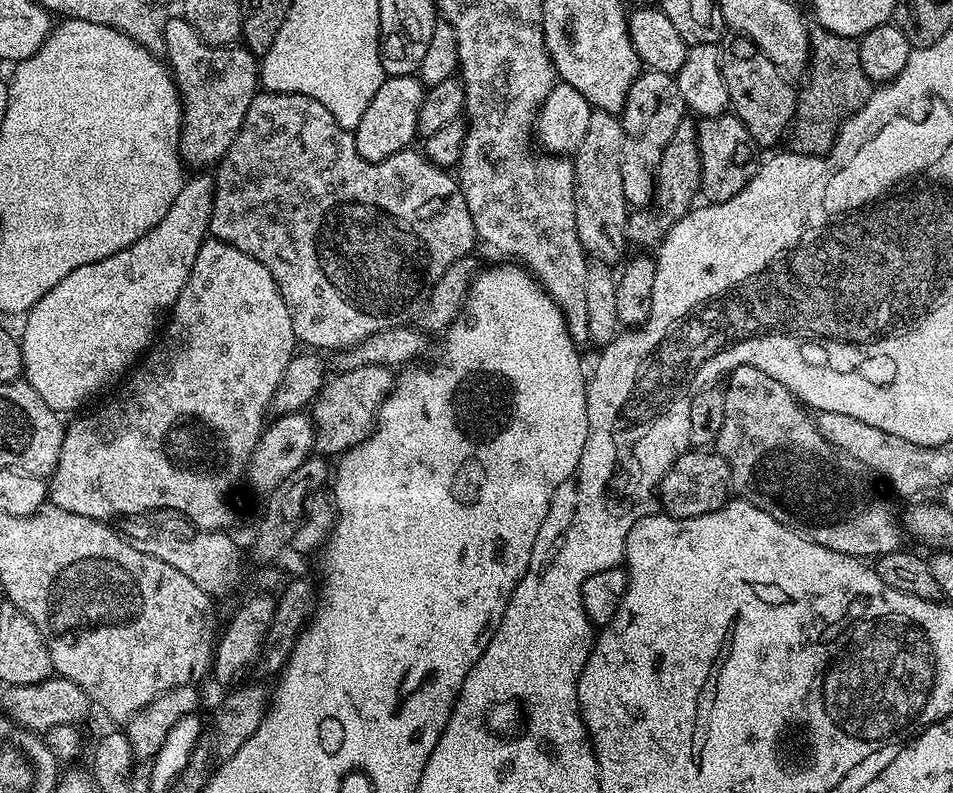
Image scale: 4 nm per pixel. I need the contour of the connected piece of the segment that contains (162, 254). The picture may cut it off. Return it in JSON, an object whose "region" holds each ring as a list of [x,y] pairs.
{"region":[[[208,174],[193,176],[196,177],[193,180],[191,177],[180,189],[178,198],[170,206],[166,218],[158,222],[158,226],[138,238],[138,242],[98,262],[90,262],[86,266],[70,270],[70,274],[66,274],[66,278],[62,278],[62,282],[58,282],[58,286],[47,292],[26,314],[25,320],[28,321],[24,324],[24,336],[22,332],[20,340],[24,355],[23,379],[34,390],[38,390],[42,402],[46,402],[46,406],[53,408],[57,414],[80,410],[75,408],[82,407],[107,384],[114,383],[116,379],[119,381],[149,351],[148,343],[151,342],[152,335],[153,340],[157,335],[156,323],[159,322],[160,315],[163,312],[165,315],[176,303],[194,266],[194,258],[198,258],[198,250],[209,235],[214,180]]]}

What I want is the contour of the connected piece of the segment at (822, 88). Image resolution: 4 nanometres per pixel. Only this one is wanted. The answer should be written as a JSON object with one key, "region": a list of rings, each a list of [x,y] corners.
{"region":[[[816,26],[808,37],[810,59],[804,89],[796,98],[796,113],[786,136],[786,144],[799,156],[827,154],[840,135],[840,127],[872,97],[874,85],[862,70],[860,45],[853,37],[839,36]]]}

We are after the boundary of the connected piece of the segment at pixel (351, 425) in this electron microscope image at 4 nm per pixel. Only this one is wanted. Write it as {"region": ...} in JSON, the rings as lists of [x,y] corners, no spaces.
{"region":[[[362,366],[349,372],[340,372],[333,380],[332,377],[325,379],[324,388],[310,405],[315,447],[321,453],[336,458],[355,444],[363,442],[372,431],[376,414],[392,391],[393,383],[393,369],[382,366]]]}

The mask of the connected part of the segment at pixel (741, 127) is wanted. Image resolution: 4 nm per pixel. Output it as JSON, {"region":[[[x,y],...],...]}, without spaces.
{"region":[[[734,114],[703,117],[696,125],[700,151],[700,192],[705,201],[717,204],[734,198],[752,177],[752,151],[754,145],[746,126]]]}

